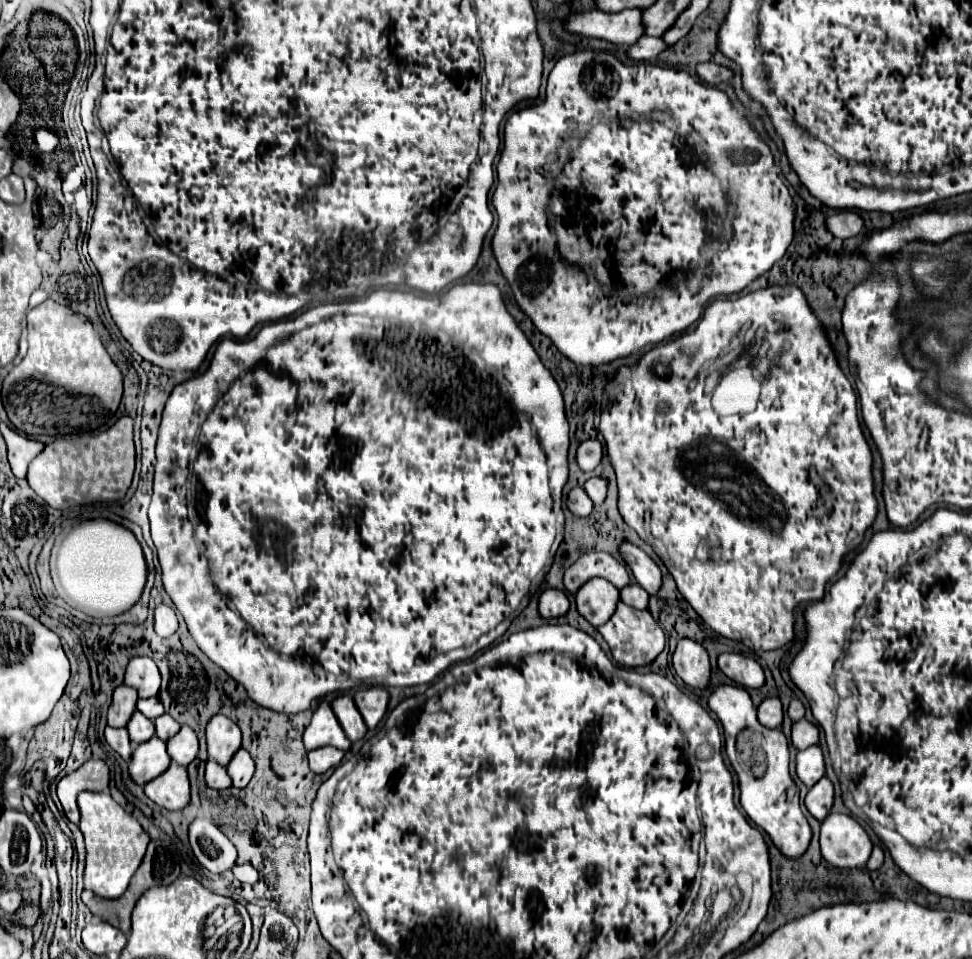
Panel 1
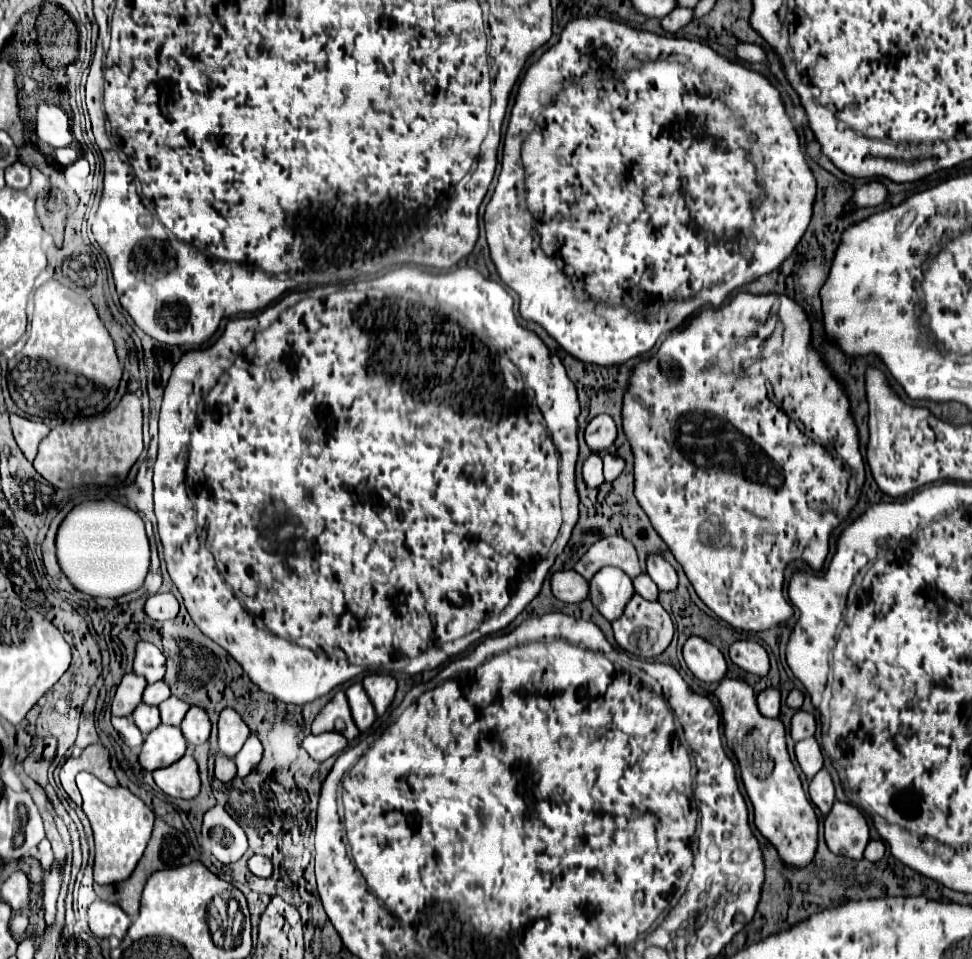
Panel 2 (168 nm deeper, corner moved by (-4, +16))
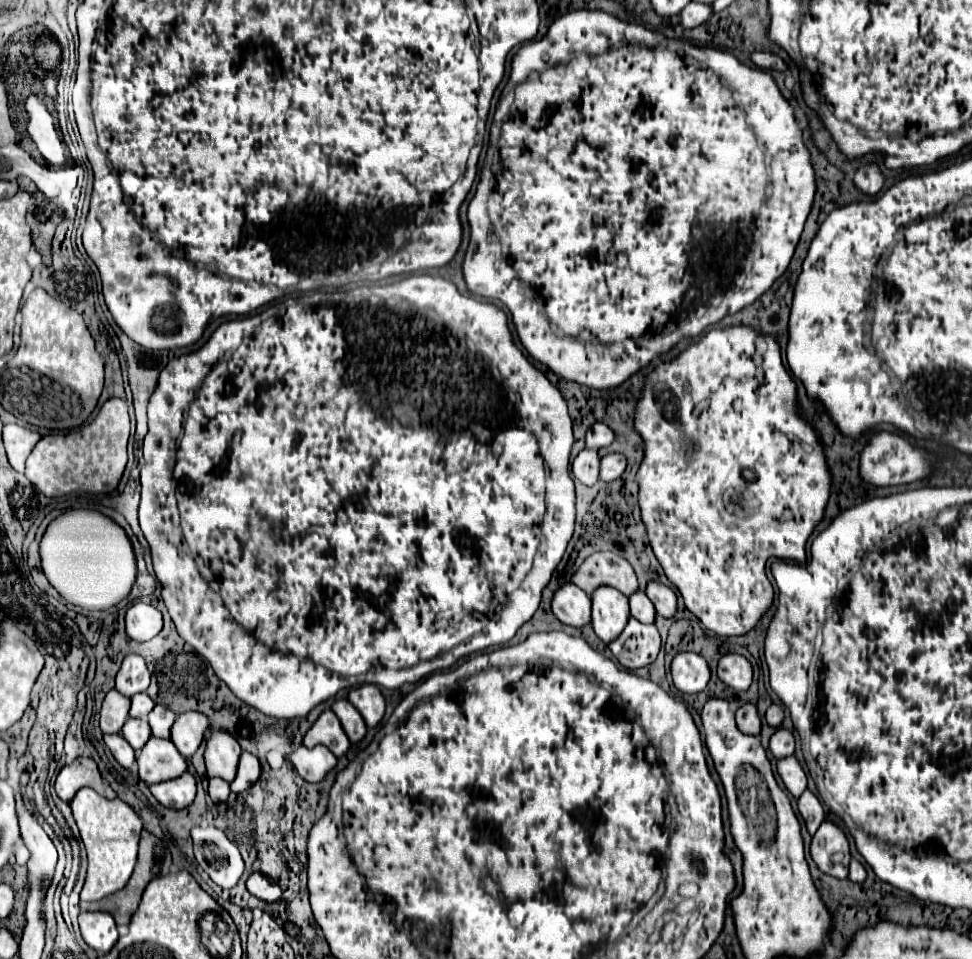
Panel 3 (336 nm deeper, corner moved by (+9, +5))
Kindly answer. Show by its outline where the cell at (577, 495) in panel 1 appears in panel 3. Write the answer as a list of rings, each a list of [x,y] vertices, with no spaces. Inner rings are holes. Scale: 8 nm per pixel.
[[[580,451],[572,463],[572,473],[578,481],[582,481],[584,485],[594,485],[598,481],[598,465],[600,465],[600,457],[598,451]]]

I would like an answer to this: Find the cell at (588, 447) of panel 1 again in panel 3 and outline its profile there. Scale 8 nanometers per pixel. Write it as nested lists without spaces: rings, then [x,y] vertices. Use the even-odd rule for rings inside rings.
[[[594,423],[584,437],[584,447],[598,451],[598,449],[608,447],[612,443],[612,439],[614,439],[614,433],[610,427],[606,427],[604,423]]]

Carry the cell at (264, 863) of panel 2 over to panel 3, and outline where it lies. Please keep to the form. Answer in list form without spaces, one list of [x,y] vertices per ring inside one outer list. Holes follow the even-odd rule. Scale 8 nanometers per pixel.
[[[252,873],[248,879],[246,879],[246,887],[248,891],[258,897],[258,899],[264,899],[264,901],[276,901],[280,899],[280,887],[276,883],[272,883],[266,875],[262,873]]]

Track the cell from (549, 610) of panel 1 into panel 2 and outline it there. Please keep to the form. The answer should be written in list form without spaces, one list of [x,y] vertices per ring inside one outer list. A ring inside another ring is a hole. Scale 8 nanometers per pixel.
[[[575,570],[555,572],[551,578],[551,588],[553,588],[553,594],[561,602],[577,604],[577,602],[583,602],[585,598],[589,598],[589,582]]]

